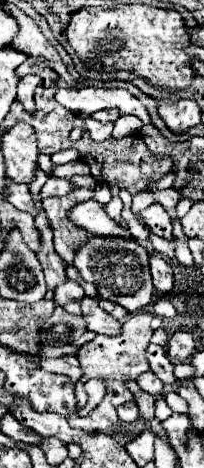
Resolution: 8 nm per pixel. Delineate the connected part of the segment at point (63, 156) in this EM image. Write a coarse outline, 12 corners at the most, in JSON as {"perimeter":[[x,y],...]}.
{"perimeter":[[74,149],[58,151],[52,155],[54,165],[80,159]]}

